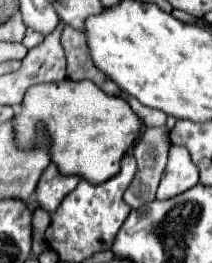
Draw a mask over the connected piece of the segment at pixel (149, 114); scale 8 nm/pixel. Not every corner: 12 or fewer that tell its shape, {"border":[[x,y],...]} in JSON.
{"border":[[136,97],[124,99],[146,127],[164,127],[164,113],[140,105]]}

